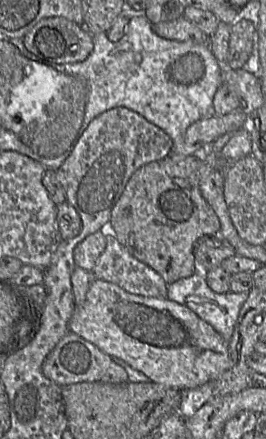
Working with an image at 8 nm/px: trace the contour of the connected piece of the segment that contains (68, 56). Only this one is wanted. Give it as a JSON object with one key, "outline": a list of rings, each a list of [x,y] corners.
{"outline":[[[64,17],[41,19],[22,41],[30,53],[50,64],[82,62],[93,50],[92,35]]]}

